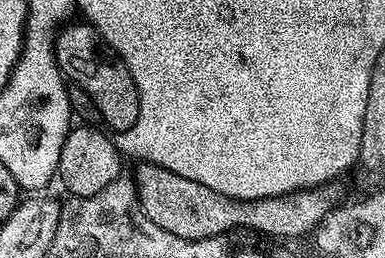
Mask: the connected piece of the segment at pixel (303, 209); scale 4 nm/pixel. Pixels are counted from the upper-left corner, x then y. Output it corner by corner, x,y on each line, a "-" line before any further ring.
138,161
134,166
137,167
131,171
131,177
134,185
137,186
137,199
147,220
151,220
151,224
159,224
163,232
171,232
171,236
179,236
183,240
207,240
225,236
230,233
228,230
233,230
236,226
242,226
245,230
258,230
259,233
266,234
269,238
277,238
273,240
301,238
308,230
310,233
320,226
331,209
328,189
325,188
296,190
294,194
244,202
238,198
223,196
215,192
215,188
207,188
207,184
199,184
199,180
187,180
187,176
175,176
175,172
167,172
167,168
157,166
153,162

